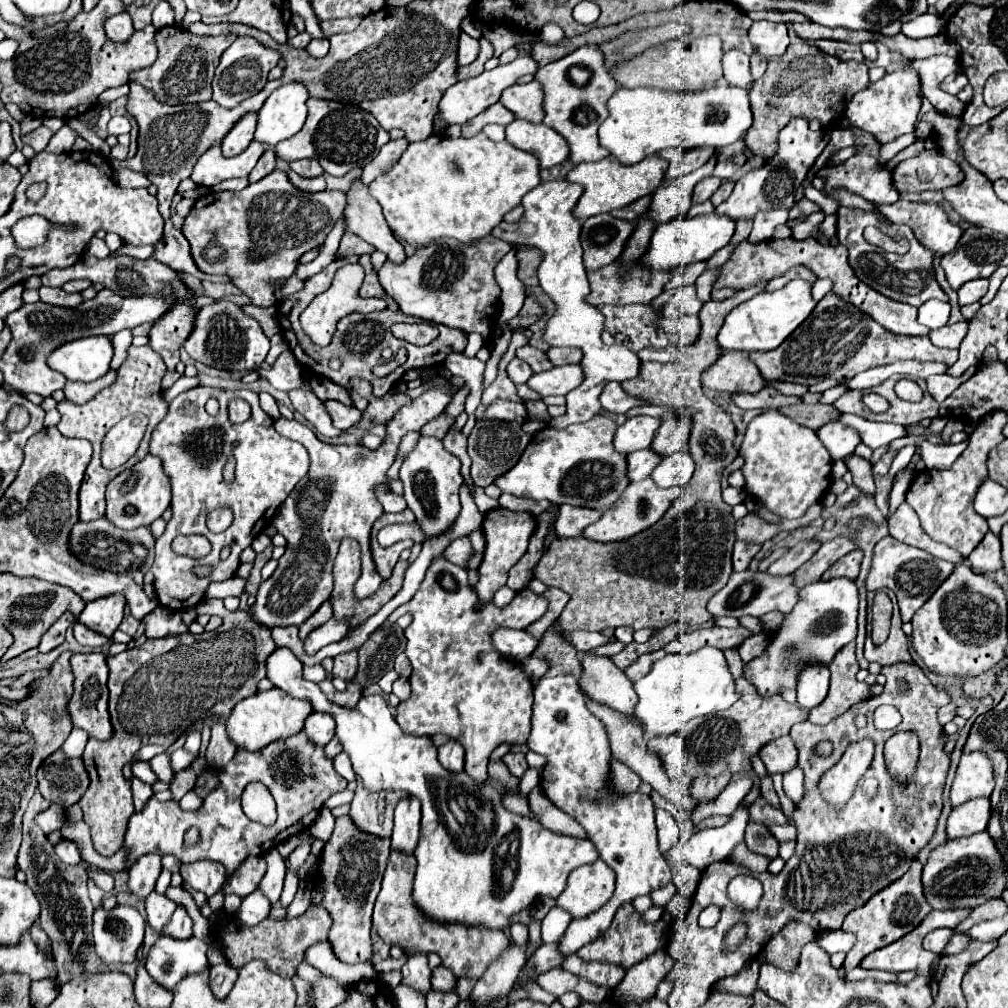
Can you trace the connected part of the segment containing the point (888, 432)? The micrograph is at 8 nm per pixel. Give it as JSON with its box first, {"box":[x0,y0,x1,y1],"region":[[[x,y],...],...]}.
{"box":[841,415,905,449],"region":[[[841,415],[843,423],[851,425],[853,429],[857,429],[861,433],[861,439],[867,447],[877,449],[881,445],[887,445],[899,437],[905,437],[905,429],[903,425],[893,425],[893,423],[875,423],[875,421],[867,421],[863,417],[857,415]]]}

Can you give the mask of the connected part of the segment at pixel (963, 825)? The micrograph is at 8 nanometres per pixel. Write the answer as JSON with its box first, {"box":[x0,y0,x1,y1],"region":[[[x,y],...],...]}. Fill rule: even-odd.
{"box":[947,797,991,839],"region":[[[987,797],[971,799],[955,807],[947,821],[947,839],[959,839],[985,831],[989,817],[991,817],[991,803]]]}

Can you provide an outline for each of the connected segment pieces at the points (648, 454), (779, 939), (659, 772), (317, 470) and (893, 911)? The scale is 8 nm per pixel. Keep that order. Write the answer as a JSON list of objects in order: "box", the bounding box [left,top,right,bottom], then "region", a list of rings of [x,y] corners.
[{"box":[627,449,661,481],"region":[[[643,449],[643,451],[635,451],[631,455],[627,455],[627,463],[629,463],[629,479],[631,481],[641,481],[645,477],[651,475],[651,471],[661,463],[661,455],[655,453],[653,449]]]},{"box":[761,923,815,971],"region":[[[793,923],[785,931],[781,931],[775,939],[767,943],[767,947],[761,953],[761,961],[773,963],[785,971],[793,971],[796,968],[801,949],[805,943],[813,941],[815,931],[803,923]]]},{"box":[587,699,701,819],"region":[[[587,699],[587,707],[591,709],[591,713],[593,713],[595,717],[599,717],[599,719],[603,721],[603,725],[605,725],[605,729],[607,729],[607,735],[609,735],[609,743],[611,743],[611,751],[613,751],[615,759],[627,763],[645,783],[649,783],[661,797],[665,797],[667,801],[671,801],[677,809],[681,809],[681,811],[685,813],[687,819],[691,819],[695,807],[701,803],[701,801],[697,801],[697,799],[689,793],[691,779],[687,779],[687,777],[683,777],[683,779],[671,779],[671,777],[663,771],[663,763],[659,763],[659,757],[655,755],[655,751],[647,751],[647,743],[645,743],[643,729],[641,729],[637,723],[633,723],[631,719],[627,719],[627,717],[619,715],[617,711],[613,711],[613,709],[605,707],[605,705],[599,705],[599,703],[591,701],[591,699]]]},{"box":[253,377,463,627],"region":[[[447,377],[445,385],[431,385],[425,393],[417,399],[411,399],[405,407],[401,407],[391,421],[387,421],[385,439],[379,449],[371,451],[359,445],[327,445],[317,441],[315,433],[309,427],[301,427],[301,423],[293,423],[291,419],[277,419],[275,429],[299,441],[309,453],[309,471],[307,475],[295,485],[289,493],[285,503],[273,517],[273,525],[277,533],[287,539],[287,551],[279,559],[277,571],[261,583],[257,601],[253,605],[253,613],[265,627],[287,627],[287,625],[301,625],[307,617],[311,617],[323,601],[329,599],[333,591],[333,563],[337,557],[337,549],[341,539],[353,537],[361,545],[363,553],[363,569],[361,577],[354,585],[357,599],[364,599],[373,595],[381,585],[381,575],[375,571],[375,563],[371,559],[371,527],[383,515],[383,507],[375,497],[375,487],[387,481],[385,473],[393,465],[399,443],[409,431],[421,431],[421,427],[445,411],[451,397],[463,387],[461,377]]]},{"box":[843,861,931,971],"region":[[[919,861],[911,863],[911,869],[893,885],[885,887],[883,891],[879,891],[875,897],[871,897],[863,907],[851,911],[845,921],[843,921],[843,931],[849,931],[857,937],[855,947],[847,953],[847,959],[843,963],[845,971],[855,969],[863,957],[867,957],[869,953],[887,947],[891,943],[895,943],[897,939],[901,939],[903,935],[907,935],[909,931],[913,931],[931,911],[931,905],[927,903],[925,895],[923,895],[923,885],[921,885],[921,871],[923,865]]]}]

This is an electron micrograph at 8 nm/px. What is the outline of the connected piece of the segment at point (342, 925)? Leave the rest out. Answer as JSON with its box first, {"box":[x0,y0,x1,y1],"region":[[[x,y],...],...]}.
{"box":[319,817,389,965],"region":[[[339,817],[335,821],[333,837],[325,845],[323,859],[319,861],[319,873],[323,873],[327,885],[323,907],[329,911],[333,919],[329,941],[337,959],[347,965],[371,961],[371,913],[385,873],[387,859],[389,839],[375,839],[373,835],[361,833],[349,817]]]}

